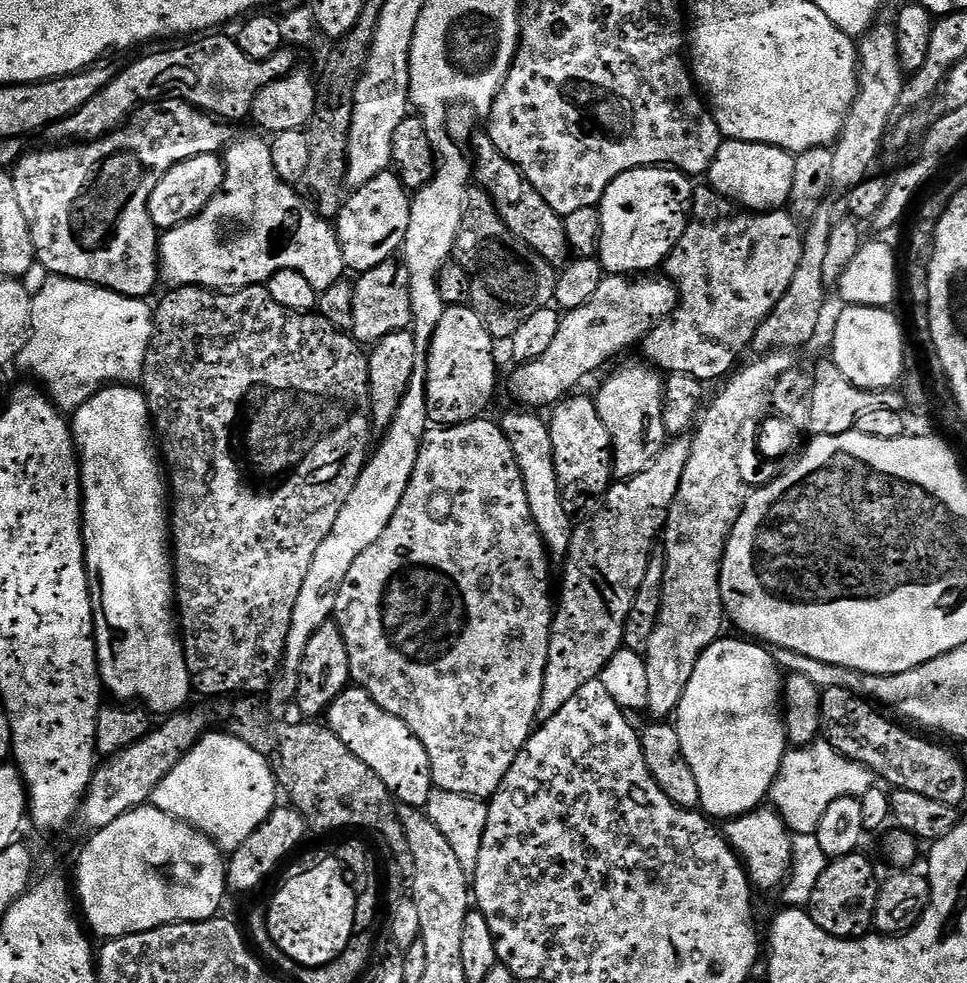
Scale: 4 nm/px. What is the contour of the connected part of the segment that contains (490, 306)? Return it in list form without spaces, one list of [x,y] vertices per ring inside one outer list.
[[[479,186],[469,187],[464,197],[454,260],[470,278],[471,307],[497,341],[507,341],[530,314],[555,301],[557,269],[509,230],[492,199]]]

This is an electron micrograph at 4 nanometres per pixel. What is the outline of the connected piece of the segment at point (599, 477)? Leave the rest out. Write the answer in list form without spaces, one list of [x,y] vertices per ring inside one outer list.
[[[572,394],[551,409],[548,420],[550,442],[554,446],[554,466],[558,470],[560,493],[572,496],[603,497],[614,483],[612,439],[598,418],[595,399],[591,395]]]

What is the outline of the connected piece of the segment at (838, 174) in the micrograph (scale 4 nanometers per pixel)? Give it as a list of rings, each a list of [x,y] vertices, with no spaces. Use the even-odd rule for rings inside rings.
[[[877,22],[864,36],[859,37],[857,49],[857,88],[851,110],[844,120],[843,129],[833,145],[833,175],[830,177],[830,190],[821,205],[810,217],[812,224],[803,229],[804,249],[802,262],[790,282],[790,290],[782,294],[778,306],[760,323],[754,334],[750,348],[759,354],[771,354],[785,350],[803,349],[817,329],[822,306],[826,299],[826,285],[822,274],[822,265],[826,258],[826,249],[832,233],[832,209],[838,200],[847,197],[850,189],[864,183],[871,173],[871,166],[880,150],[882,138],[889,129],[890,116],[899,107],[901,94],[904,92],[906,78],[898,58],[896,30],[891,23]]]

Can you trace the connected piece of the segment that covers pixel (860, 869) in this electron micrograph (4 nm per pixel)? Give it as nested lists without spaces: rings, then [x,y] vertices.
[[[857,850],[849,856],[829,859],[813,888],[813,896],[806,905],[808,917],[823,930],[824,935],[840,942],[852,942],[873,931],[874,910],[880,893],[881,877],[876,868]]]

